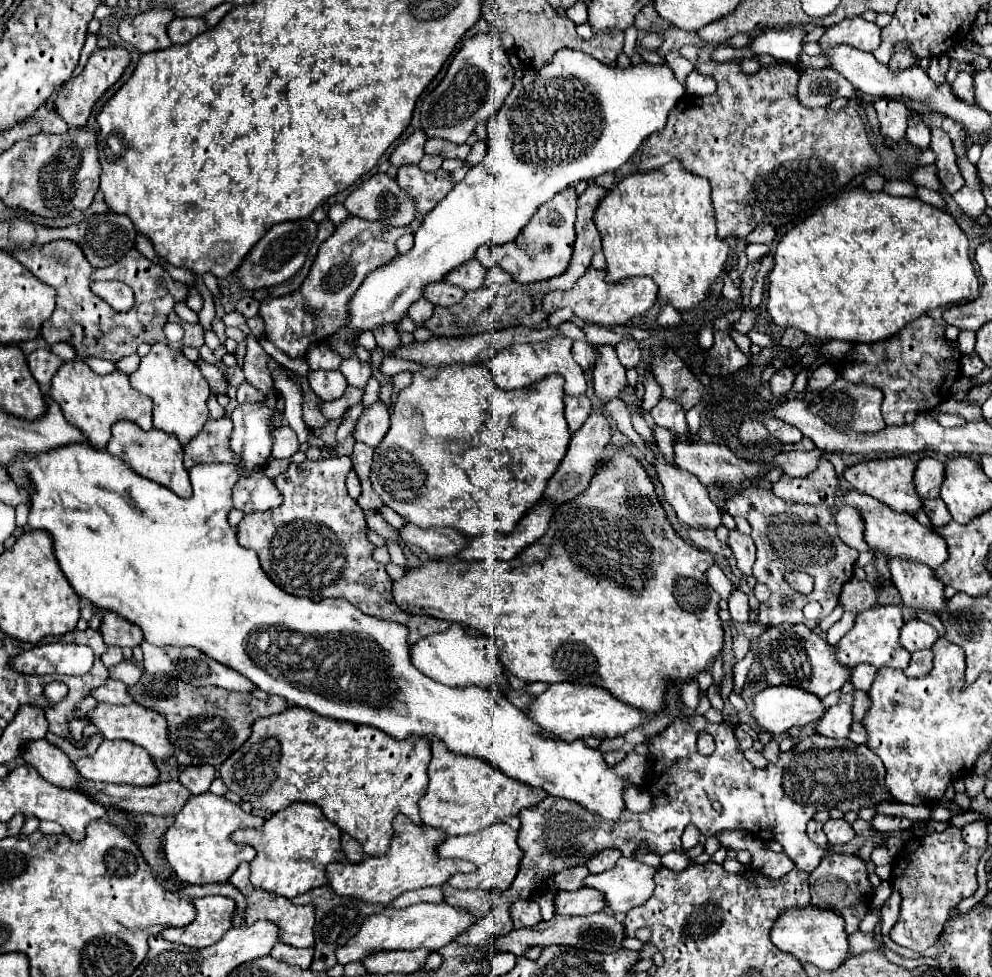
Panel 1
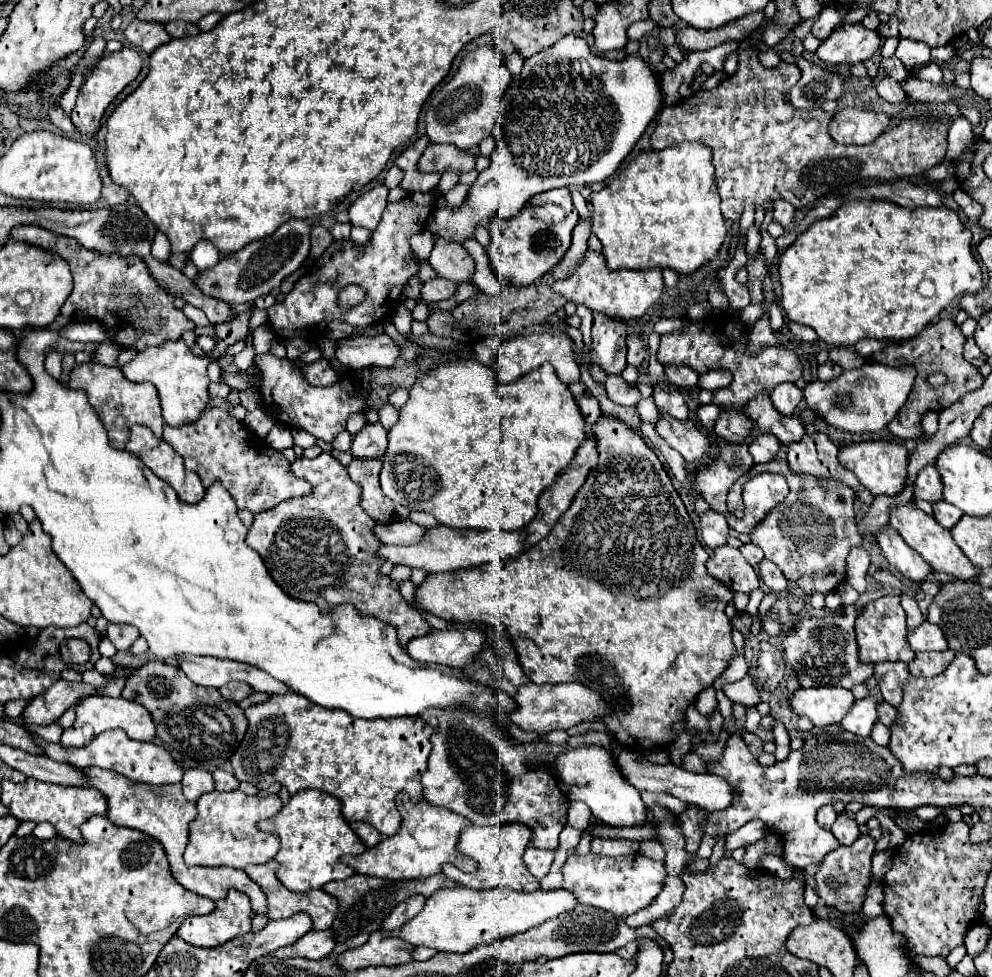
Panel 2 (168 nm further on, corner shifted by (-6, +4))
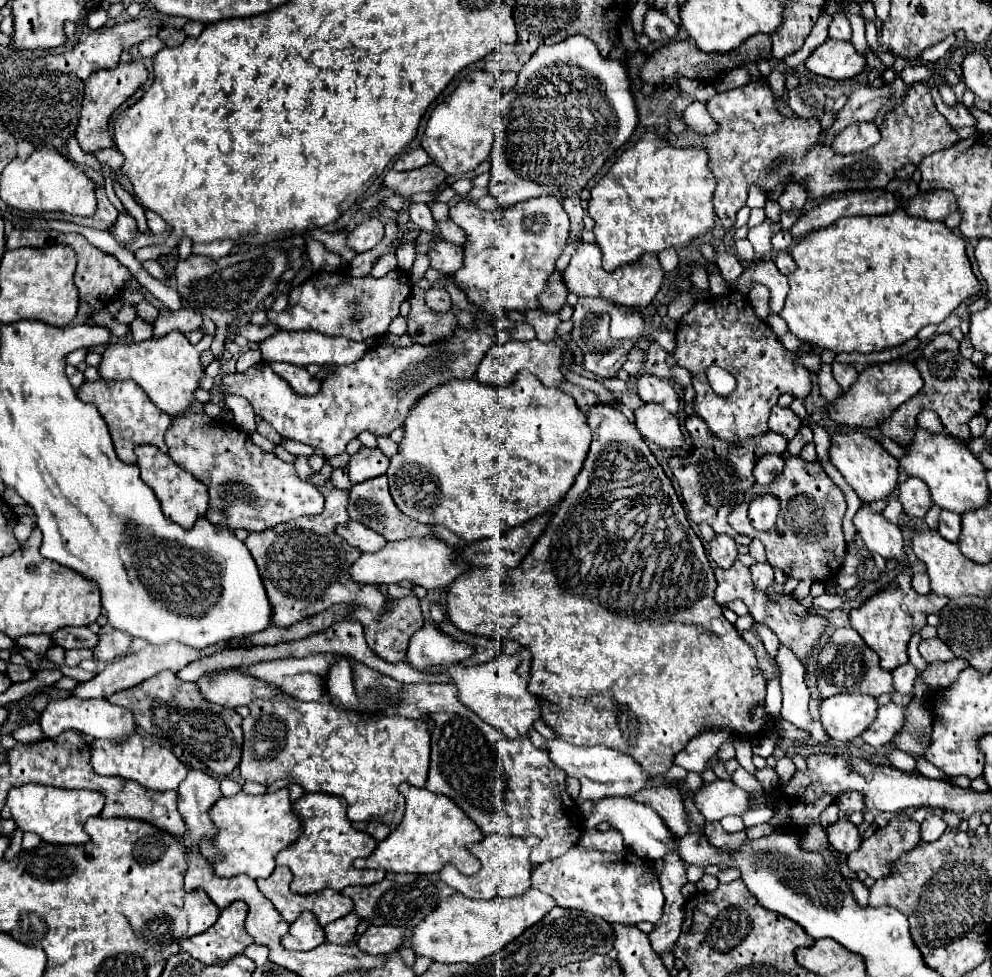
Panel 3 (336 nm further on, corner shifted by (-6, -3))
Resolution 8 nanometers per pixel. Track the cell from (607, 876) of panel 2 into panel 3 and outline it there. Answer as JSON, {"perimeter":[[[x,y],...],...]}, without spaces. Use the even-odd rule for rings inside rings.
{"perimeter":[[[582,846],[570,848],[556,860],[538,864],[532,870],[532,888],[552,896],[558,906],[584,910],[600,916],[612,924],[632,926],[636,922],[648,920],[652,924],[662,916],[664,896],[658,884],[656,870],[646,858],[634,856],[634,852],[594,852]]]}

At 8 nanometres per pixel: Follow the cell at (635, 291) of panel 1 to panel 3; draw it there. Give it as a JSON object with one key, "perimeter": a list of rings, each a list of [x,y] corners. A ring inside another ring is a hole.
{"perimeter":[[[582,244],[578,252],[572,256],[568,268],[564,270],[564,284],[566,288],[584,298],[606,298],[612,300],[616,306],[624,306],[630,310],[640,310],[646,308],[656,292],[662,286],[662,268],[658,264],[656,256],[644,256],[638,264],[626,264],[614,272],[606,272],[602,268],[602,254],[596,244]]]}

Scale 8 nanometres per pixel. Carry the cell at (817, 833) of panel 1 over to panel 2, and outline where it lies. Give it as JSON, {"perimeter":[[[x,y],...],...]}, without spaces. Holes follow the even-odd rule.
{"perimeter":[[[826,805],[826,807],[818,809],[818,825],[822,829],[830,829],[832,823],[836,821],[836,817],[838,817],[838,813],[836,813],[836,809],[832,805]]]}

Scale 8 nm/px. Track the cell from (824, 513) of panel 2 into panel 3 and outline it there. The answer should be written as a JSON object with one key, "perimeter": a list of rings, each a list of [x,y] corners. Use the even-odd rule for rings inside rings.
{"perimeter":[[[790,456],[784,462],[784,470],[770,484],[754,484],[744,492],[744,502],[732,510],[728,516],[730,526],[742,534],[742,528],[752,528],[750,538],[758,538],[766,548],[768,562],[796,580],[826,582],[834,572],[840,572],[846,558],[846,540],[842,532],[842,518],[846,512],[846,500],[842,490],[830,480],[824,468],[814,462],[806,464],[800,456]],[[770,492],[780,498],[780,514],[774,528],[758,532],[750,526],[746,508],[752,496]]]}

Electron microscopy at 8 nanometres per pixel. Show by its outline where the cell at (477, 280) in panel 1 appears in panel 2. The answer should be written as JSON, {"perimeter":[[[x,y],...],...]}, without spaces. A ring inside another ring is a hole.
{"perimeter":[[[436,241],[428,263],[432,265],[432,269],[434,269],[440,277],[450,279],[450,281],[454,281],[454,283],[464,283],[464,281],[472,279],[472,275],[474,275],[474,259],[470,257],[470,253],[468,253],[462,245],[454,245],[452,241]]]}

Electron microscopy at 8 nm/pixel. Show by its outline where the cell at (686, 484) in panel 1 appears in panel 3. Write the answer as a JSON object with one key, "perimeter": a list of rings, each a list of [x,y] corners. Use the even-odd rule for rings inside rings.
{"perimeter":[[[716,534],[714,540],[710,540],[706,544],[708,556],[716,562],[716,566],[720,568],[730,568],[730,564],[736,562],[736,542],[728,536],[728,534]]]}

